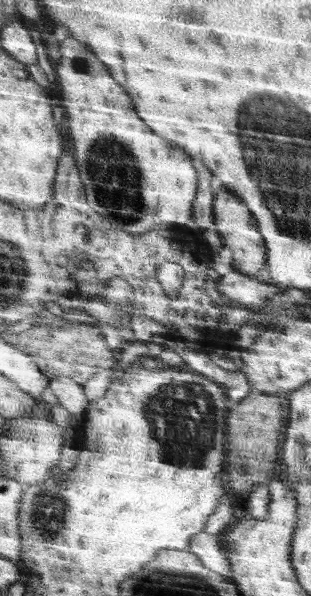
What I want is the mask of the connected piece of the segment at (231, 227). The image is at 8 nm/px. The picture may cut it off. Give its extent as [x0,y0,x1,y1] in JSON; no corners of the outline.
[214,186,270,277]

